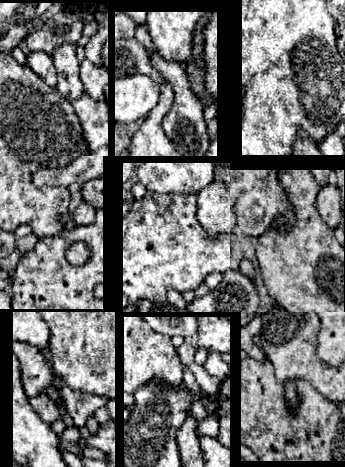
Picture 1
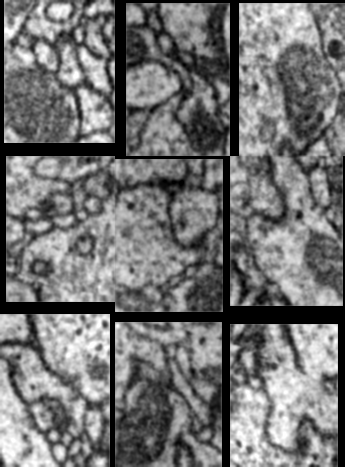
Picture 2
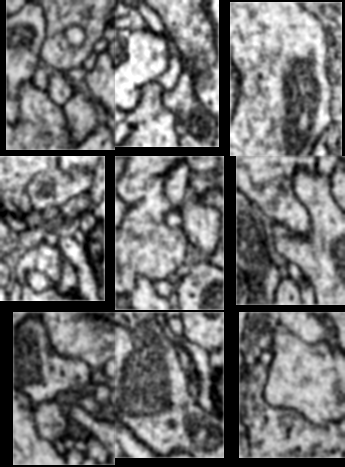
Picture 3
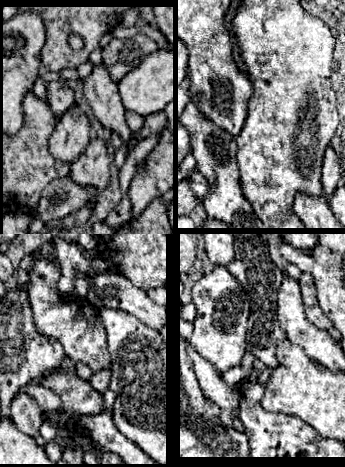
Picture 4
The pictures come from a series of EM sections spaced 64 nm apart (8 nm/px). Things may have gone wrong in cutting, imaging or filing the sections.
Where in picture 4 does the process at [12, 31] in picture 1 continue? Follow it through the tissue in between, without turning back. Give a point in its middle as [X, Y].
[14, 50]

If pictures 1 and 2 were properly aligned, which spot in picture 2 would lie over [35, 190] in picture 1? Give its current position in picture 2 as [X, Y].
[43, 178]

